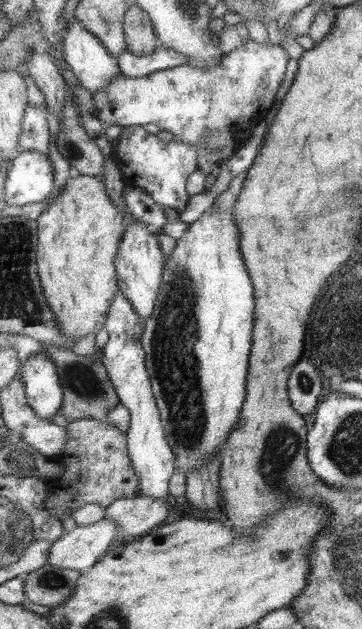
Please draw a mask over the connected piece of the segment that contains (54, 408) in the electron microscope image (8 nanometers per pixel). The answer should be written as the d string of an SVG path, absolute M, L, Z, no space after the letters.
M37 354L22 362L20 379L25 381L26 400L40 418L52 421L62 404L64 390L55 362L50 356Z

